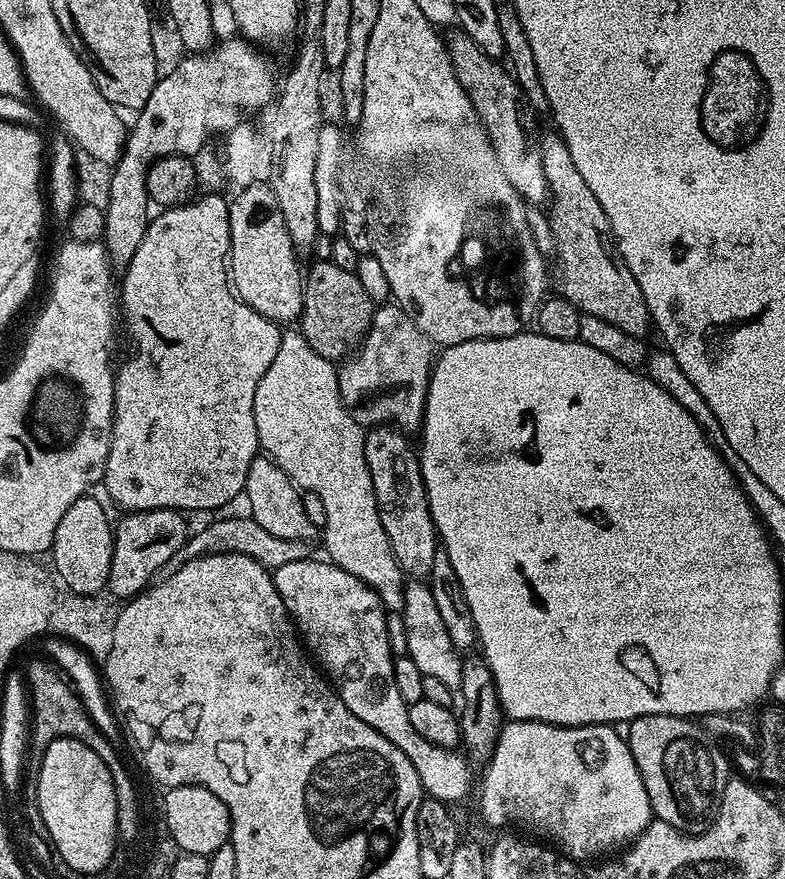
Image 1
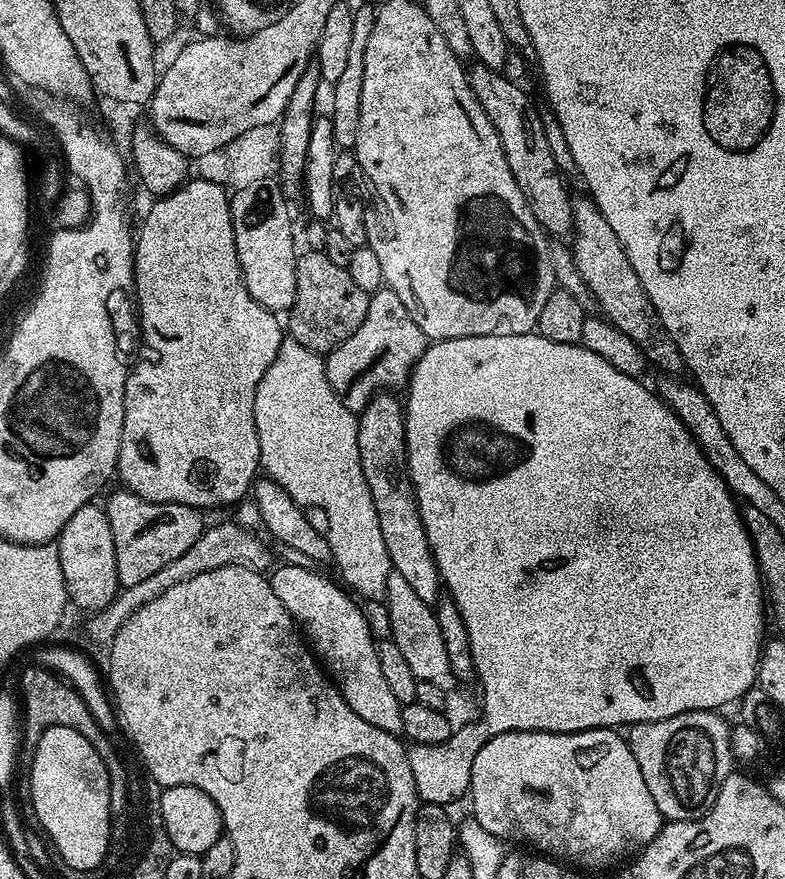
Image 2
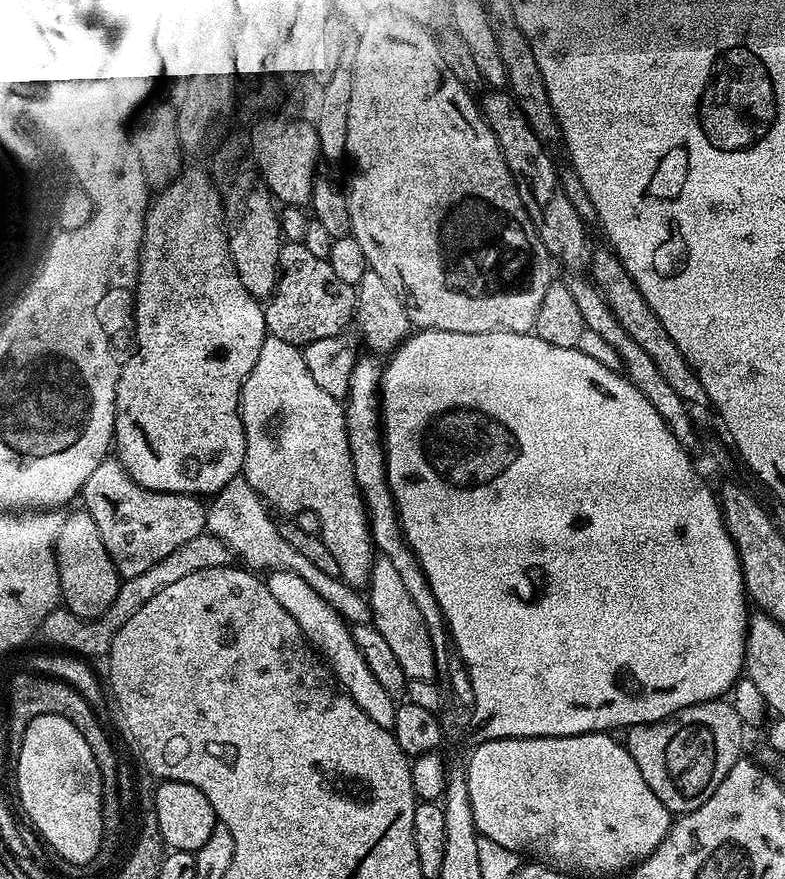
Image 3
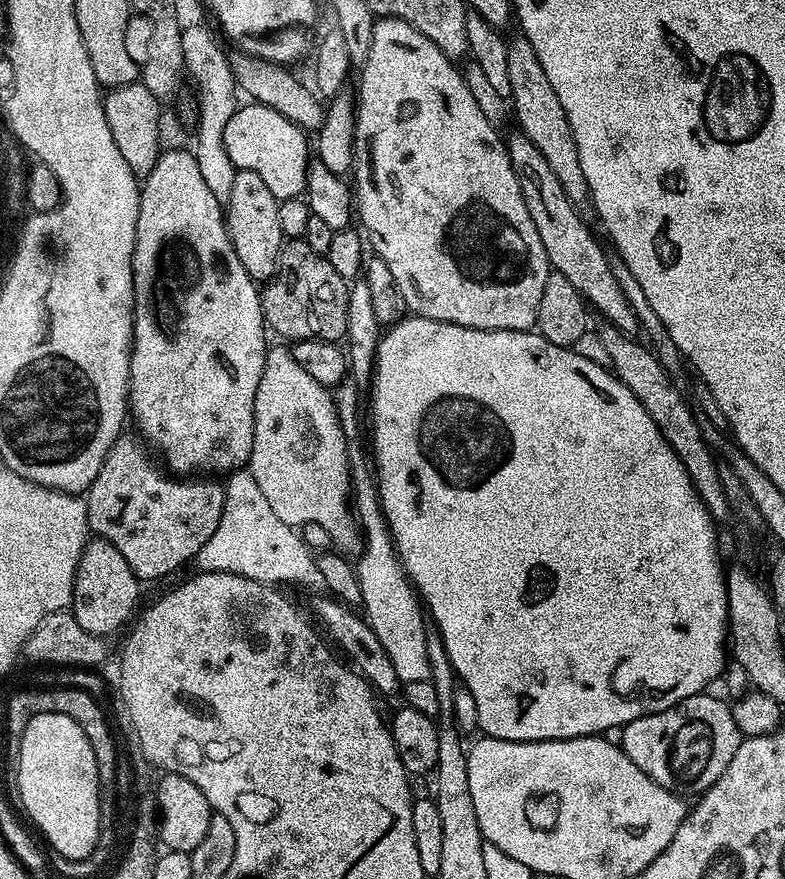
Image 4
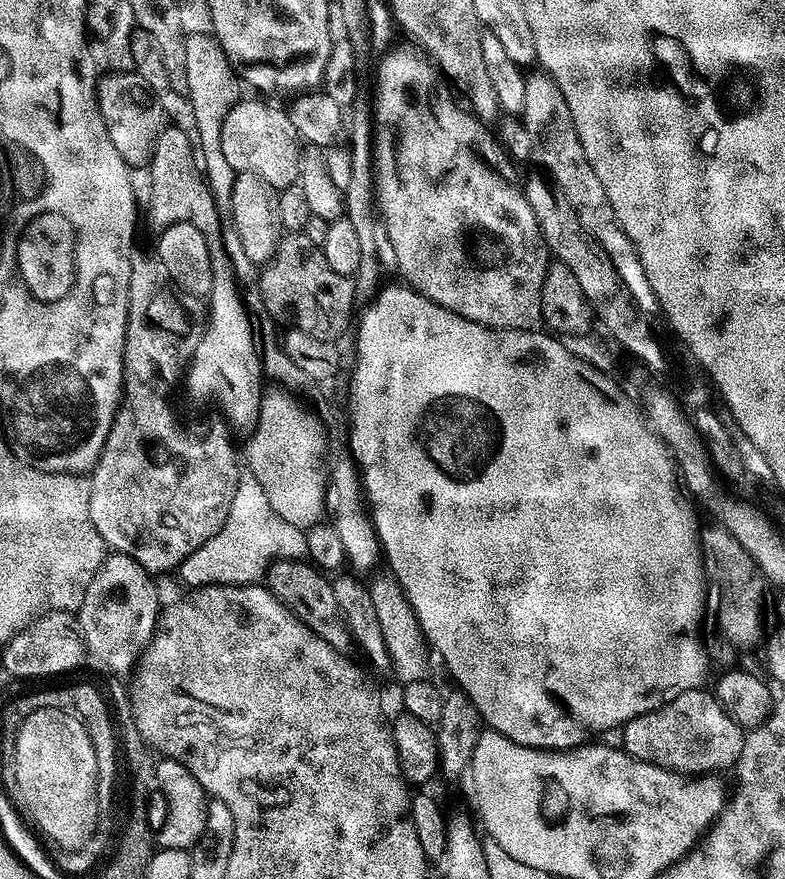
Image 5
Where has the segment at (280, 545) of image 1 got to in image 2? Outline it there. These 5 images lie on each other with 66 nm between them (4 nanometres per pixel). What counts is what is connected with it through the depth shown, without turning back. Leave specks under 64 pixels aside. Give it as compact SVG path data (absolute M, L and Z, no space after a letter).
M235 522L216 524L213 528L212 525L205 527L202 535L194 542L194 546L190 546L190 550L186 550L186 554L182 554L182 558L174 558L174 562L170 562L168 565L162 566L162 570L150 574L150 578L146 578L146 582L138 582L138 586L121 588L111 604L107 604L105 608L91 615L88 618L89 638L96 644L111 645L117 630L138 609L146 606L146 602L154 602L154 598L158 598L158 594L170 590L170 586L178 586L178 582L192 578L194 574L202 574L206 570L216 570L218 566L230 566L231 564L241 564L257 570L271 569L274 564L272 552L264 545L265 537L263 535L261 535L262 537L255 536L256 534L253 529L245 528L243 524Z

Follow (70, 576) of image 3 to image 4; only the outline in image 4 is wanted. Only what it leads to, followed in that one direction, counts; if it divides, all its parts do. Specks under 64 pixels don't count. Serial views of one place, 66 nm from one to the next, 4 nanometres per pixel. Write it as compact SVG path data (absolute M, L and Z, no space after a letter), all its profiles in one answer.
M89 539L76 567L76 580L72 584L71 614L78 626L82 626L82 630L108 638L111 632L118 631L124 623L127 625L137 615L136 603L140 600L140 588L141 581L136 579L126 558L118 554L118 550L110 541Z

